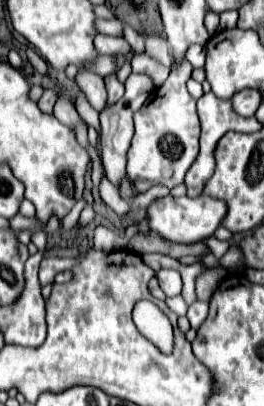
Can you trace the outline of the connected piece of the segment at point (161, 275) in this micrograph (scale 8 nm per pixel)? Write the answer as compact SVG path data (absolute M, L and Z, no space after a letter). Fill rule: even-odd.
M163 268L155 274L155 278L159 280L159 286L167 296L179 296L181 294L181 276L177 270Z

